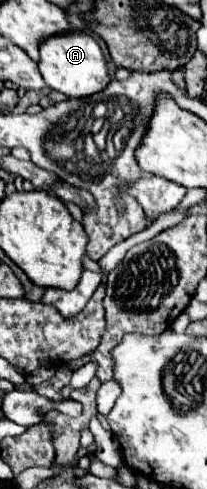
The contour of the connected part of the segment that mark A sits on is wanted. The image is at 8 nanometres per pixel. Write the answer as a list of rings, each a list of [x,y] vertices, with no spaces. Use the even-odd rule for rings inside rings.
[[[69,29],[69,33],[61,35],[51,35],[39,43],[39,71],[51,89],[61,91],[67,97],[93,95],[111,81],[101,47],[89,33],[77,29]]]

